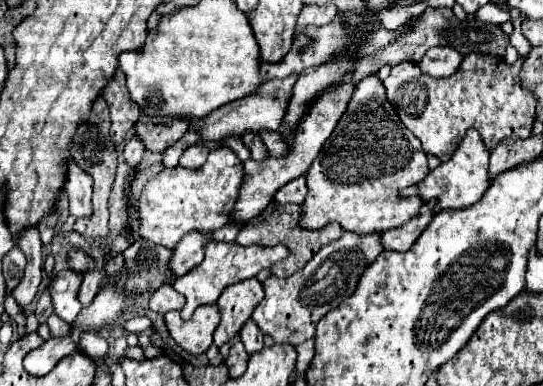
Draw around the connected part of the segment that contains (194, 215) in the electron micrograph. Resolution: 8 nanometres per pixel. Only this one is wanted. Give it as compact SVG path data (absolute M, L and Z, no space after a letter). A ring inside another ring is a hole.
M226 147L212 149L208 161L200 169L192 171L184 167L174 167L160 171L144 185L136 203L138 235L154 245L174 249L180 237L190 231L212 233L214 229L226 225L228 215L238 199L242 175L242 163Z

